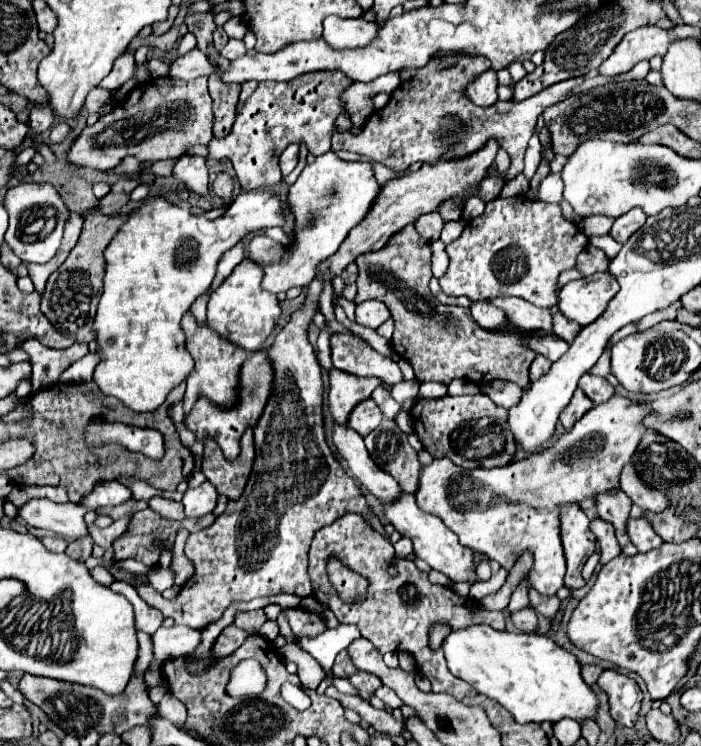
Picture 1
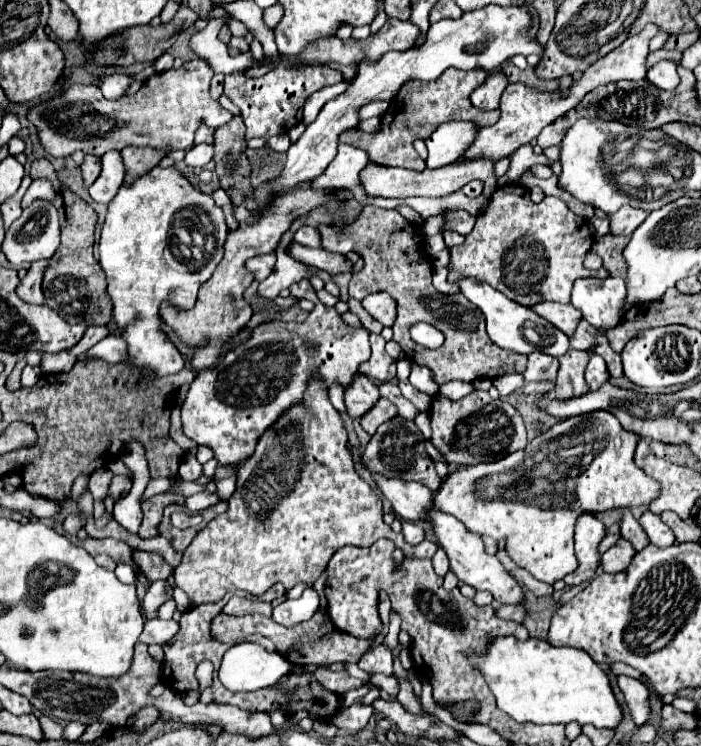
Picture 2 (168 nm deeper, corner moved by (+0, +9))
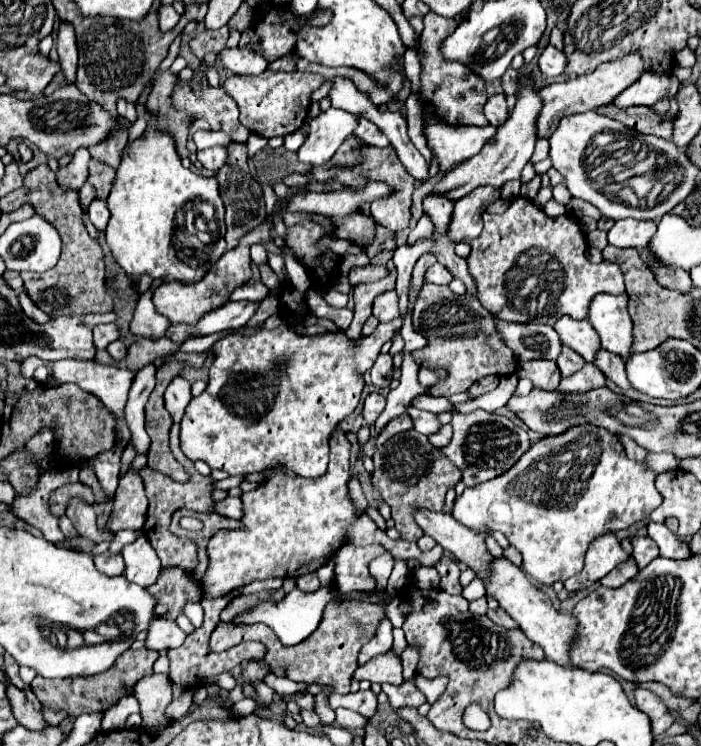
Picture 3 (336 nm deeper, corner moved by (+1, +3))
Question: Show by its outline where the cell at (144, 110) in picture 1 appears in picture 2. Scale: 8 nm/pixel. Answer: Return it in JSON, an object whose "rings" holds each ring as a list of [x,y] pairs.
{"rings":[[[195,58],[181,68],[151,76],[133,96],[123,96],[121,100],[99,98],[99,90],[93,84],[73,84],[67,92],[37,102],[27,118],[37,128],[43,148],[55,158],[67,158],[77,150],[103,156],[109,150],[127,146],[151,146],[165,152],[187,150],[193,146],[193,134],[199,126],[219,128],[231,118],[231,112],[209,96],[211,76],[209,66]]]}

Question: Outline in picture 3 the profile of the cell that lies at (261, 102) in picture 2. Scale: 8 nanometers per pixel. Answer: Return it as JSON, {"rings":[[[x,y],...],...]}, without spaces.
{"rings":[[[264,70],[258,76],[232,76],[226,80],[224,88],[228,90],[228,94],[236,100],[240,108],[240,122],[248,130],[264,138],[274,138],[274,136],[288,136],[304,124],[308,108],[310,108],[308,96],[312,94],[312,90],[320,88],[322,84],[324,84],[324,78],[312,72]]]}

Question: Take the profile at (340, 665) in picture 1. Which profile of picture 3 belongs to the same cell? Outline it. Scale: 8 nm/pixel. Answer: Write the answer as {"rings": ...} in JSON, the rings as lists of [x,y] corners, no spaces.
{"rings":[[[356,600],[340,602],[340,604],[328,604],[324,610],[324,620],[320,622],[320,628],[304,640],[304,644],[296,646],[284,646],[280,640],[276,640],[274,632],[270,628],[264,628],[264,624],[254,624],[252,628],[236,628],[232,622],[220,622],[210,638],[210,648],[214,652],[228,650],[240,642],[256,641],[266,646],[266,656],[262,662],[268,666],[268,670],[276,676],[290,678],[292,682],[304,682],[304,684],[322,684],[328,686],[328,692],[322,692],[320,696],[314,696],[314,712],[320,716],[324,724],[334,724],[334,710],[328,706],[330,692],[336,694],[348,694],[350,692],[350,680],[354,670],[358,668],[358,652],[360,648],[372,640],[372,632],[376,632],[376,622],[384,618],[384,610],[378,604],[360,604]]]}

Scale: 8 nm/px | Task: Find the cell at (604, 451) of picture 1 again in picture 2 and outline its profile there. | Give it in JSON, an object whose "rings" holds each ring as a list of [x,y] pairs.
{"rings":[[[607,410],[565,418],[557,422],[557,436],[553,438],[539,436],[525,450],[507,454],[495,462],[457,466],[447,478],[441,480],[439,490],[433,494],[433,504],[437,510],[453,514],[469,532],[489,536],[497,542],[505,540],[505,552],[517,566],[525,568],[541,582],[555,584],[577,568],[577,558],[573,552],[573,526],[577,514],[593,514],[623,506],[647,506],[653,498],[657,498],[659,484],[645,476],[645,472],[633,462],[639,440],[641,438],[635,432],[625,430]]]}

